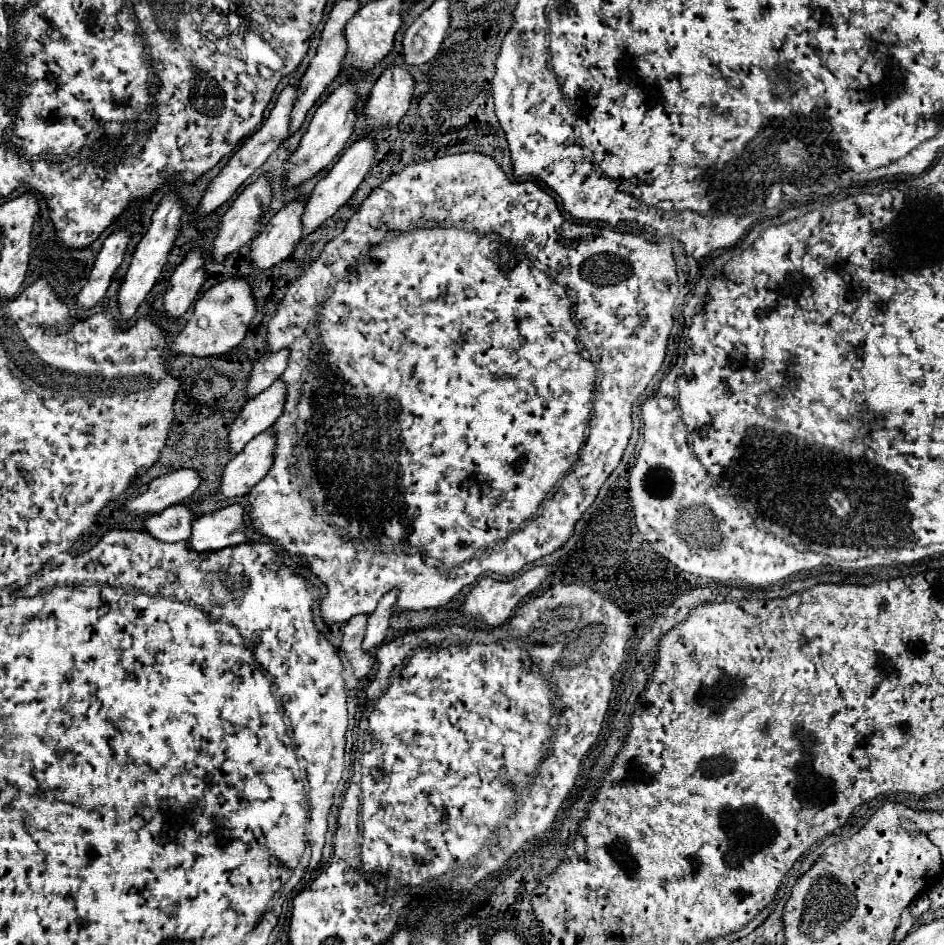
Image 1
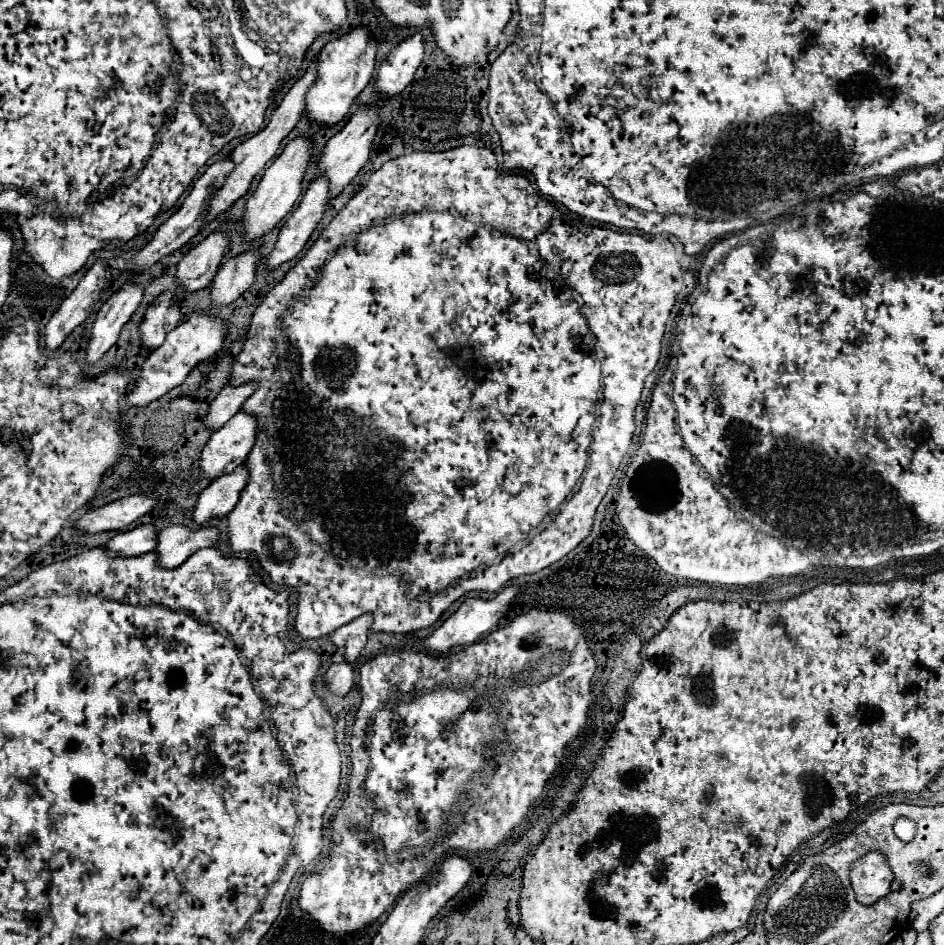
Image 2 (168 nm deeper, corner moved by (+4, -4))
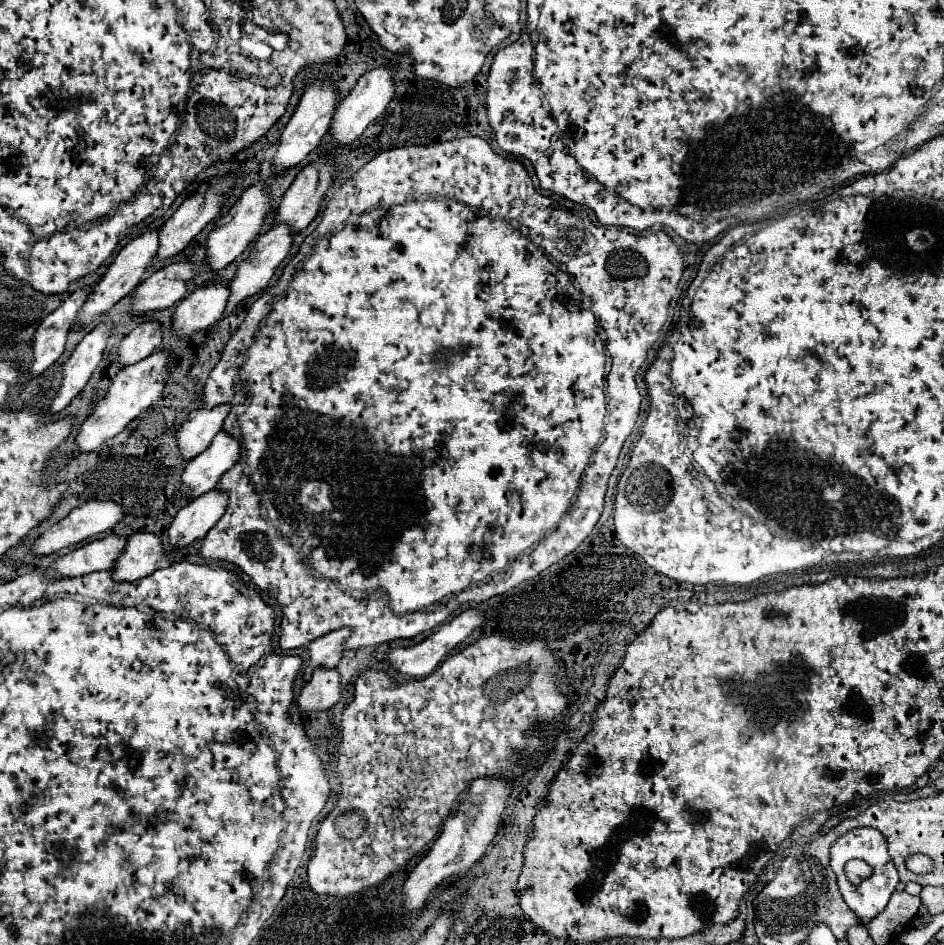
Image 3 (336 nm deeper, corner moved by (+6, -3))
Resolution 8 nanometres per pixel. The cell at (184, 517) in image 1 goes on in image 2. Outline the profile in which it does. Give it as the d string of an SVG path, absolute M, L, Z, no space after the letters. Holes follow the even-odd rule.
M138 525L130 531L116 533L110 541L102 545L108 555L136 557L156 549L156 529L152 525Z

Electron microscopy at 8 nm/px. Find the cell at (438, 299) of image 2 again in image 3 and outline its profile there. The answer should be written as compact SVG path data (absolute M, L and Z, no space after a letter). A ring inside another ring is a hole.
M468 136L468 138L462 138L462 140L450 140L450 142L440 142L440 144L432 144L432 146L402 146L402 148L394 148L394 150L380 152L380 154L378 154L374 160L370 160L362 170L358 170L344 186L338 188L338 192L336 192L336 194L332 196L332 200L326 204L322 222L320 222L316 230L304 240L297 254L287 263L283 269L282 278L279 278L278 282L268 288L268 292L266 292L264 296L260 296L260 298L250 306L246 320L244 320L242 326L236 330L236 334L228 340L228 344L226 344L226 348L224 348L226 352L222 354L220 362L216 364L216 368L214 368L214 370L210 372L210 376L208 376L208 382L206 382L206 386L204 386L204 396L202 396L202 398L204 398L204 406L208 406L208 408L212 408L212 406L216 406L216 404L224 404L224 402L230 402L230 404L246 404L244 382L240 380L240 368L242 368L242 376L246 376L246 392L248 392L250 404L248 404L246 412L240 414L240 430L242 430L242 436L244 436L242 448L244 448L244 452L246 452L246 456L244 456L246 474L248 474L250 478L242 472L242 466L236 464L236 466L230 468L230 470L222 476L222 480L218 482L218 488L224 488L224 490L230 492L230 500L228 500L228 508L226 508L224 516L214 524L214 528L212 528L212 530L206 534L206 538L202 540L200 554L202 554L206 560L230 560L232 564L238 564L246 574L252 576L252 580L254 580L254 584L256 584L258 588L262 588L262 590L272 590L272 592L274 592L274 596L278 598L278 602L280 602L280 606L282 606L282 612L284 612L282 632L280 632L280 648L290 650L290 648L308 646L312 640L324 636L326 632L332 632L332 630L338 630L338 628L344 628L344 626L352 628L352 636L348 638L346 648L374 646L374 644L398 640L398 638L414 638L414 636L418 636L418 634L422 634L422 632L426 632L426 630L432 630L432 628L440 626L442 622L446 622L446 618L448 618L458 606L462 606L464 602L476 602L476 604L478 604L478 602L484 602L484 600L488 600L488 598L492 598L492 596L496 596L496 594L502 594L502 592L506 592L506 590L510 590L510 588L522 584L524 580L528 580L528 578L540 574L540 572L546 570L550 564L562 560L566 554L570 554L574 548L578 548L580 542L592 532L594 524L598 522L598 518L600 518L600 514L602 514L603 511L604 497L608 489L608 478L610 478L610 474L612 474L612 470L614 470L614 466L616 466L620 448L622 448L624 440L630 436L630 432L632 432L632 428L634 428L634 424L636 424L638 412L640 412L642 396L640 396L640 392L638 392L638 386L636 386L636 380L634 380L634 378L636 378L638 370L642 368L642 364L644 364L644 360L646 360L646 352L648 352L650 346L658 340L660 330L662 330L662 326L664 326L664 322L666 322L666 318L668 318L668 304L670 304L670 300L672 300L672 296L674 296L674 292L676 292L676 286L678 286L680 278L682 278L684 260L682 260L682 254L678 252L678 248L674 248L674 244L672 244L672 240L668 238L668 234L662 232L662 230L658 230L658 232L648 232L648 234L638 234L638 232L632 232L632 230L628 230L628 228L606 228L606 226L600 226L600 224L592 224L590 220L586 220L586 222L582 222L582 224L576 222L576 228L561 228L558 225L558 220L552 220L554 218L551 214L552 212L547 212L552 203L553 200L551 198L542 196L540 192L534 190L534 184L532 184L532 180L530 180L526 168L524 168L520 162L496 154L496 152L490 148L490 144L488 144L486 140L482 140L482 138L472 138L472 136ZM410 200L416 200L416 202L410 202ZM406 202L410 202L410 204L406 204ZM396 204L400 204L400 206L398 206L398 208L390 208L390 206L396 206ZM374 208L376 208L376 210L374 210ZM384 208L386 208L386 210L384 210ZM370 210L374 210L374 212L370 212ZM364 212L366 212L366 216L360 216L360 214L364 214ZM350 216L360 216L360 218L358 218L356 224L348 224L346 228L342 228L342 226L348 222ZM490 218L498 218L498 220L490 220ZM504 220L506 220L506 222L504 222ZM508 222L518 222L518 224L530 228L530 239L537 246L534 246L526 236L522 236L522 234L520 234L514 226L510 226ZM556 227L557 231L555 231ZM338 228L342 228L342 232L336 232ZM334 232L336 232L336 234L334 234ZM328 234L334 234L334 236L322 240L322 244L318 244L318 248L314 248L314 244L316 244L322 236L328 236ZM312 248L314 248L314 252L312 252ZM540 249L543 249L546 254ZM548 256L550 256L556 264L562 264L562 268L566 268L566 272L576 280L576 284L580 286L582 294L592 300L592 306L590 306L590 308L592 308L594 314L582 306L582 294L580 294L578 288L572 284L570 276L568 276L566 272L562 272L556 264L552 264L552 260L550 260ZM288 284L290 284L290 292L284 294L284 290L288 288ZM282 294L284 294L284 296L282 296ZM280 296L282 296L282 298L280 298ZM278 298L280 298L280 300L278 300ZM274 300L276 300L276 302L274 302ZM270 306L272 306L272 310L270 310ZM268 312L270 312L270 314L268 314ZM266 314L268 314L268 316L266 316ZM262 320L264 320L264 322L262 322ZM260 322L262 322L262 324L260 324ZM258 328L260 328L260 330L258 330ZM256 332L258 332L258 334L256 334ZM254 336L256 336L256 340L254 340ZM252 342L254 342L254 348L250 348ZM248 348L250 348L250 360L246 360ZM244 360L246 360L246 364L242 364ZM300 454L302 454L302 458L300 458ZM300 460L302 460L302 462L300 462ZM300 464L302 464L302 466L300 466ZM586 464L588 464L588 468L586 468ZM584 468L586 468L586 470L584 470ZM582 472L584 472L584 474L582 474ZM250 480L254 480L254 484L252 484ZM578 480L580 480L580 488L578 488ZM254 486L256 486L256 488L254 488ZM254 490L258 492L260 504L262 504L262 508L266 510L266 520L268 520L270 524L274 524L278 530L272 528L272 526L262 518L262 514L260 514L260 504L258 504L258 496L256 496ZM570 504L572 504L572 508L570 508ZM278 532L282 532L282 536L286 536L290 542L286 542ZM292 544L294 544L300 552L298 552ZM524 550L526 550L526 552L524 552ZM302 552L304 552L304 556L302 556ZM522 552L524 552L524 554L522 554ZM518 554L520 554L520 556L518 556ZM516 556L518 556L518 558L516 558ZM306 560L308 560L310 564L306 564ZM510 562L512 562L512 564L510 564ZM508 564L510 564L510 566L508 566ZM310 566L312 566L314 570L312 570ZM507 566L508 570L504 570ZM498 570L500 570L500 572L498 572ZM314 572L316 572L318 576L316 576ZM492 572L496 572L496 574L492 574ZM491 575L492 580L490 580ZM320 576L322 576L322 578L320 578ZM326 578L328 578L328 580L326 580ZM334 580L338 580L338 582L340 582L344 588L348 588L348 590L362 590L362 592L374 592L374 594L368 594L366 598L354 598L350 592L340 590L340 588L338 588L338 582L334 582ZM472 584L474 584L474 586L472 586ZM468 586L470 586L470 588L468 588ZM376 590L382 590L388 598L386 598L384 594L376 592ZM460 590L464 590L464 592L460 592ZM456 592L460 592L460 594L456 594ZM388 600L390 600L390 602L388 602ZM436 604L442 604L442 606L438 606L436 610L432 610ZM392 610L394 610L396 614L394 614Z

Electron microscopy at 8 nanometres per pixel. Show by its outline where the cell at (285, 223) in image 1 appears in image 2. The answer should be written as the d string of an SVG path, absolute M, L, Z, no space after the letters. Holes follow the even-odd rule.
M256 249L222 263L210 289L212 305L226 307L234 303L254 283L254 275L256 275L254 269L258 261L260 261L260 253Z

